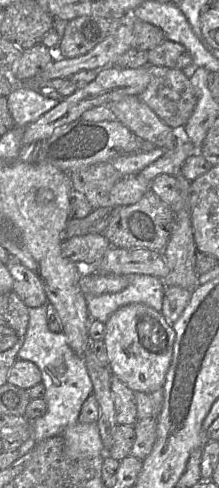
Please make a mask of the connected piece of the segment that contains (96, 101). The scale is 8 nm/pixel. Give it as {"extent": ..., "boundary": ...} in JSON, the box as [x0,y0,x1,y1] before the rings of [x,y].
{"extent":[22,66,151,145],"boundary":[[[148,66],[139,68],[108,67],[102,69],[98,76],[83,88],[77,89],[73,94],[62,99],[55,107],[43,114],[36,121],[24,127],[22,144],[28,145],[35,141],[43,141],[50,137],[56,130],[81,118],[82,114],[96,106],[107,106],[125,95],[139,96],[148,86],[151,75]]]}

